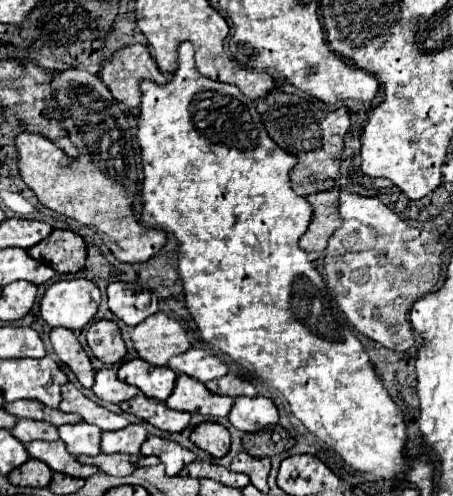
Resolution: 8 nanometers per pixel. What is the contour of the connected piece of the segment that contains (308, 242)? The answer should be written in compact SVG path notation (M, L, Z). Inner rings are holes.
M323 202L315 206L313 220L307 232L301 236L299 246L305 252L321 252L327 248L331 234L341 226L341 218L337 222L337 202Z

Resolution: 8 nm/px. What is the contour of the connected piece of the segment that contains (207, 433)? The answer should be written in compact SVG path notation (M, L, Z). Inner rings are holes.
M201 422L191 432L191 442L213 458L223 458L229 452L229 430L217 422Z

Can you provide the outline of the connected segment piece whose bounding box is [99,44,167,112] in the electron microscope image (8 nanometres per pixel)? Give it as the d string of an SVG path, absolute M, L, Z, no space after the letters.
M141 44L125 46L119 50L113 60L103 66L99 78L111 90L113 98L125 104L131 112L139 110L139 82L151 80L155 84L167 84L167 78L157 68L155 60L149 54L149 48Z

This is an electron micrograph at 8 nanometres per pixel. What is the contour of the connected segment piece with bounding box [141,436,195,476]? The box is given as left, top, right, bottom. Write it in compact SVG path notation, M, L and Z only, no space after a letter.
M149 436L141 446L141 454L143 456L153 454L153 456L161 458L169 476L177 476L183 466L195 462L195 454L191 450L183 448L181 444L177 444L173 440L165 440L159 436Z

